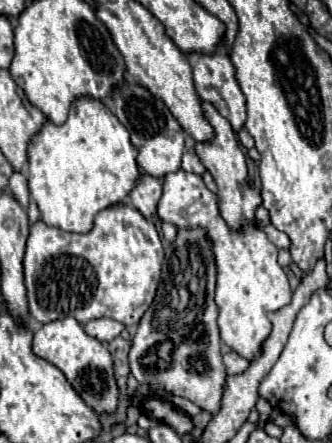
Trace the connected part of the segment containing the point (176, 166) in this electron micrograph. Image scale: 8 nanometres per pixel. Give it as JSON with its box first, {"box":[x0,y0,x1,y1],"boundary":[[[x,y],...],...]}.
{"box":[111,82,185,178],"boundary":[[[123,82],[119,88],[113,90],[111,110],[131,134],[131,144],[139,152],[137,164],[139,164],[141,172],[155,176],[155,178],[165,178],[165,174],[181,170],[185,132],[161,100],[153,98],[145,88],[141,88],[135,82]]]}

